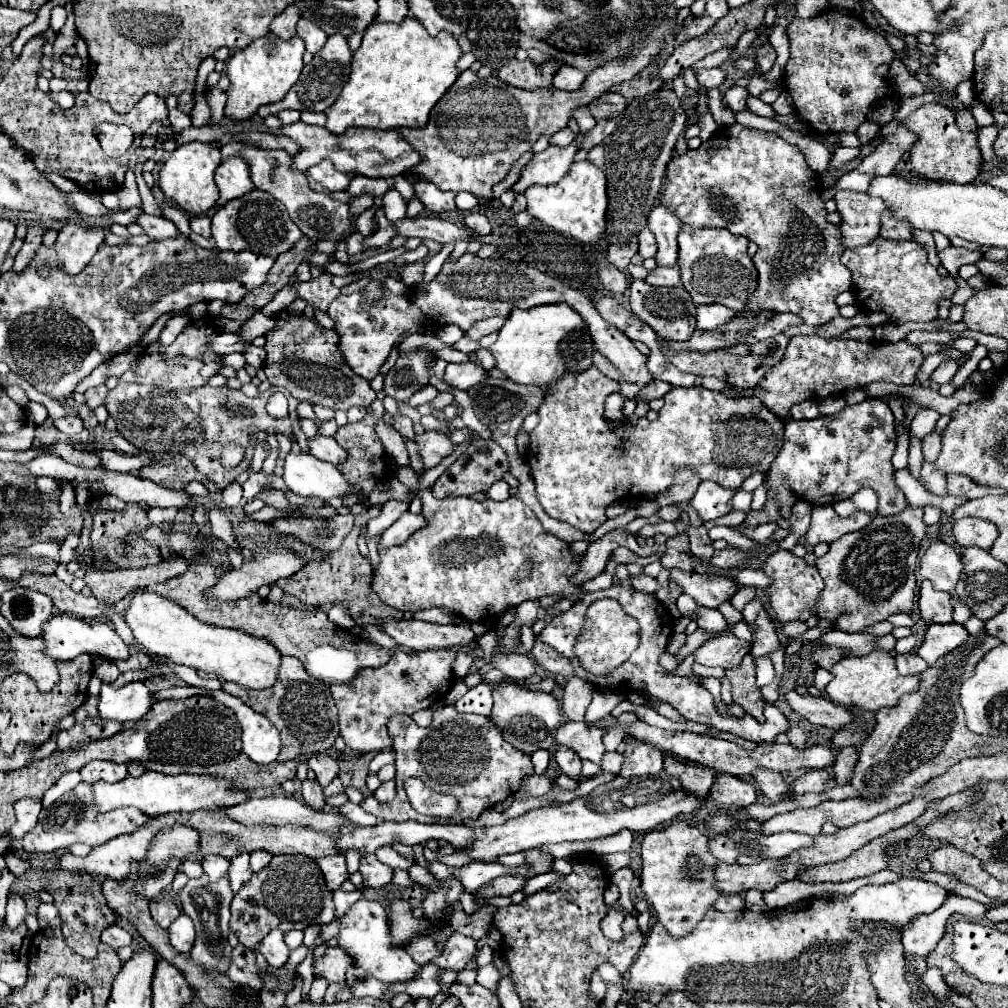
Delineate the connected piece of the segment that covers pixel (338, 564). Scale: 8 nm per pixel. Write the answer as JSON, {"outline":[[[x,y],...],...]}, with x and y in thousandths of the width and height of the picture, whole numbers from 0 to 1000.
{"outline":[[[373,499],[373,501],[371,501],[369,505],[365,505],[363,509],[353,511],[353,513],[351,513],[353,521],[351,521],[349,529],[345,529],[345,533],[341,535],[341,541],[339,541],[333,549],[323,551],[319,557],[308,557],[302,564],[298,564],[296,568],[292,568],[292,570],[288,570],[288,572],[278,574],[274,580],[276,580],[280,586],[284,586],[284,588],[296,592],[296,594],[298,594],[302,600],[306,600],[306,602],[323,602],[323,600],[329,600],[331,596],[341,596],[341,598],[345,600],[345,604],[347,604],[347,610],[349,610],[355,618],[361,618],[361,620],[367,620],[367,618],[369,618],[369,612],[393,612],[393,616],[395,616],[397,612],[401,612],[397,606],[393,606],[393,604],[381,600],[381,598],[373,592],[373,588],[369,588],[367,576],[369,576],[369,566],[371,566],[371,564],[369,564],[367,557],[355,549],[355,541],[353,541],[355,531],[357,531],[357,525],[363,523],[369,513],[375,513],[377,507],[379,507],[379,501]]]}

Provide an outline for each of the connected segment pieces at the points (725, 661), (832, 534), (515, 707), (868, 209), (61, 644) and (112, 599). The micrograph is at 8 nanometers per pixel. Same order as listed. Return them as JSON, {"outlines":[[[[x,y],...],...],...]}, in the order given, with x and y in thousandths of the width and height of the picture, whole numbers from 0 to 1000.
{"outlines":[[[[716,630],[698,636],[690,644],[690,658],[700,660],[700,662],[716,662],[724,664],[734,660],[738,650],[744,648],[746,638],[732,634],[730,630]]],[[[808,501],[806,505],[806,515],[802,527],[796,531],[796,539],[800,545],[808,545],[812,539],[825,539],[833,535],[837,529],[851,527],[859,523],[867,513],[861,509],[847,509],[841,515],[831,513],[831,509],[823,501]]],[[[498,676],[490,680],[490,701],[486,713],[496,721],[498,731],[506,735],[512,743],[520,747],[530,747],[534,743],[546,743],[550,737],[550,725],[560,717],[560,709],[556,707],[554,695],[540,686],[522,686],[512,678]]],[[[831,189],[827,193],[835,213],[835,235],[839,245],[851,245],[865,239],[873,229],[873,215],[879,201],[873,195],[851,189]]],[[[54,610],[52,616],[48,616],[48,620],[44,620],[44,636],[46,636],[48,650],[58,656],[69,656],[81,648],[99,650],[99,652],[111,654],[111,656],[129,652],[129,644],[107,618],[89,620],[85,616],[79,616],[79,614],[67,612],[67,610]]],[[[169,553],[161,557],[159,561],[149,561],[141,564],[115,564],[105,566],[97,563],[87,563],[83,576],[85,582],[89,582],[91,590],[105,600],[113,600],[119,594],[123,594],[127,588],[133,588],[135,584],[145,584],[157,578],[167,576],[169,572],[175,572],[187,564],[187,557],[181,553]]]]}

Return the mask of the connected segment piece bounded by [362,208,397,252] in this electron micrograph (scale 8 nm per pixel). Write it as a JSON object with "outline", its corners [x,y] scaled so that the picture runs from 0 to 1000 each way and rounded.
{"outline":[[[375,206],[372,211],[372,218],[374,220],[374,227],[368,233],[360,238],[360,249],[367,246],[383,245],[387,238],[394,233],[390,221],[387,220],[383,214],[380,206]]]}

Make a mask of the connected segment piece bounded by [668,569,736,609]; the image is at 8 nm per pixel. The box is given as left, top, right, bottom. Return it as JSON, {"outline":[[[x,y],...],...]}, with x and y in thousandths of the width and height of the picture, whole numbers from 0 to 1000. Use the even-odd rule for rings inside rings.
{"outline":[[[663,564],[665,572],[663,576],[671,578],[677,588],[685,590],[692,600],[710,604],[714,598],[724,596],[724,592],[730,588],[730,578],[712,572],[712,570],[694,570],[694,568],[679,568],[675,564]]]}

